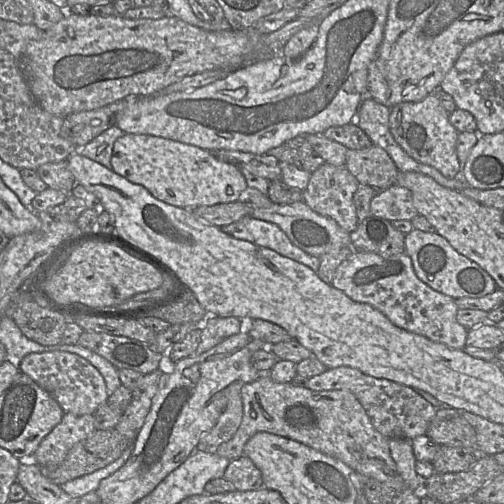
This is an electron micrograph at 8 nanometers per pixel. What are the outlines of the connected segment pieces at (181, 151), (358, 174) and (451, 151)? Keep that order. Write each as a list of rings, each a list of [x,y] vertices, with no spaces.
[[[125,133],[119,137],[113,145],[111,165],[114,172],[132,183],[144,186],[156,199],[190,210],[198,206],[212,206],[243,200],[248,188],[241,169],[218,159],[213,152],[152,135]]]
[[[374,144],[363,149],[348,149],[345,167],[359,183],[369,185],[377,191],[396,184],[399,173],[389,154]]]
[[[434,93],[418,102],[402,102],[391,107],[389,128],[395,141],[414,160],[436,168],[447,178],[460,177],[461,163],[457,155],[459,132],[449,121],[449,114]]]

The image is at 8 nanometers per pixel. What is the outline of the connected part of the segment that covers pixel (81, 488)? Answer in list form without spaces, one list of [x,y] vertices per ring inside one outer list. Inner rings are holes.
[[[133,442],[122,452],[120,457],[109,465],[96,470],[90,474],[75,478],[61,485],[64,492],[68,493],[74,499],[79,499],[85,494],[95,492],[104,478],[122,467],[129,459],[133,450]]]

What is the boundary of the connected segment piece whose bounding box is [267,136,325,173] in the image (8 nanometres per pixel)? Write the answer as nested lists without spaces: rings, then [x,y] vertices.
[[[297,136],[288,140],[271,149],[267,154],[275,157],[280,163],[289,163],[310,173],[325,163],[308,142],[306,136]]]

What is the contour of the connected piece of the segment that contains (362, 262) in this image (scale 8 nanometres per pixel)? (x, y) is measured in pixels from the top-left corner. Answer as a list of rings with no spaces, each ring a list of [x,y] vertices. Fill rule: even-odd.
[[[353,251],[339,265],[331,284],[353,301],[370,304],[401,329],[452,349],[464,349],[466,346],[468,329],[456,319],[459,308],[455,299],[421,281],[406,253],[381,256],[372,252]]]

